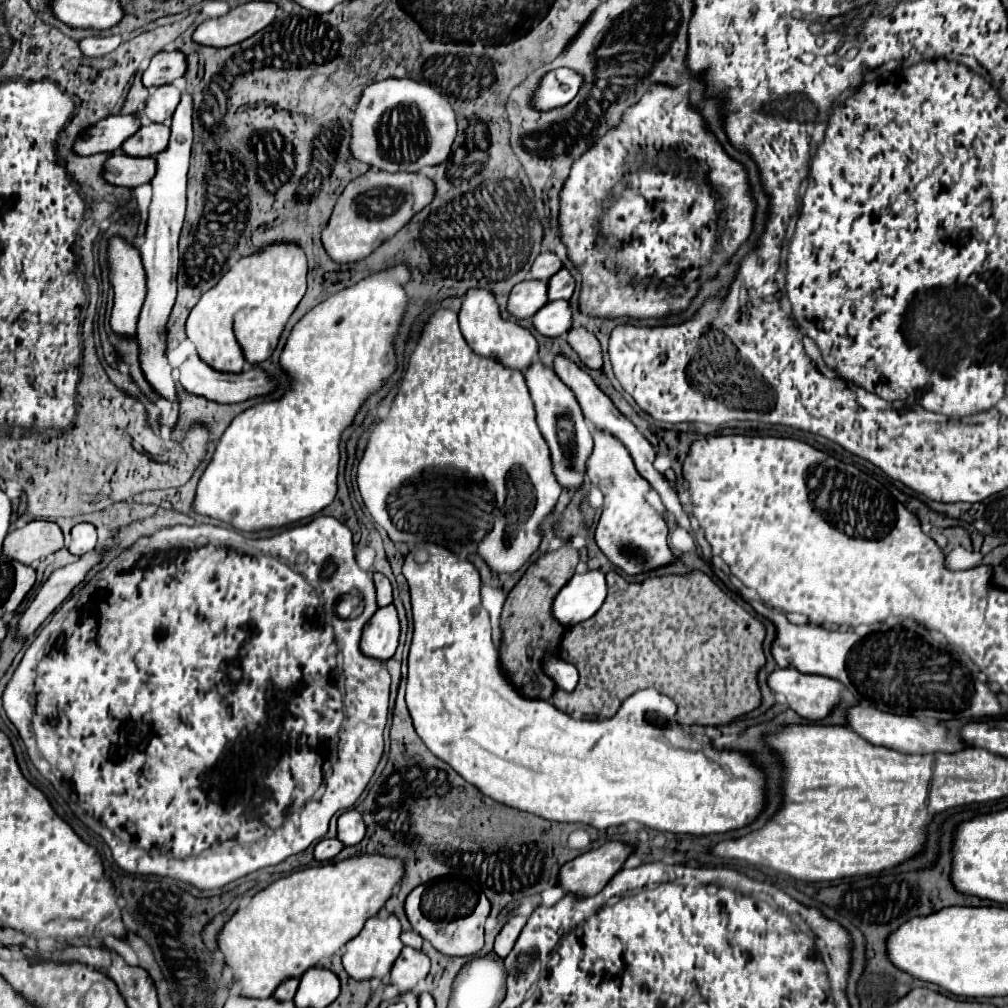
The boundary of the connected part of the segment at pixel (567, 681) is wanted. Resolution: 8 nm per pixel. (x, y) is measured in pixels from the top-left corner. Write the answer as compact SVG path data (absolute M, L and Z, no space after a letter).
M548 653L543 659L544 672L555 681L557 689L572 692L579 682L577 668L563 660L557 653Z

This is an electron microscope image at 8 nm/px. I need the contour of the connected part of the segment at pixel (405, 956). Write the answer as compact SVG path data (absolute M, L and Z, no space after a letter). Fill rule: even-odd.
M405 947L399 955L399 959L395 961L393 969L391 969L391 985L397 985L399 991L413 991L415 985L425 979L429 973L429 957L423 953L423 951L417 951L417 949L411 949L411 947Z

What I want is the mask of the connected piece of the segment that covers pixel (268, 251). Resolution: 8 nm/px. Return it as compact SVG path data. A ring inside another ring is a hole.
M291 243L269 245L261 253L237 261L213 289L203 293L187 319L187 337L209 367L223 373L241 373L245 361L257 365L271 357L305 289L307 261L303 251Z

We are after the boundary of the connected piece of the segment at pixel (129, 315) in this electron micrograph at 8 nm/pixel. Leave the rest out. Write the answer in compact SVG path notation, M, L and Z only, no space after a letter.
M115 235L109 239L109 245L107 245L107 265L109 265L111 285L115 293L115 305L111 311L109 325L111 325L111 331L117 333L119 337L131 339L137 333L137 321L139 321L139 309L143 307L143 297L147 297L147 283L145 283L139 249L133 247L129 241L125 241L123 237Z

